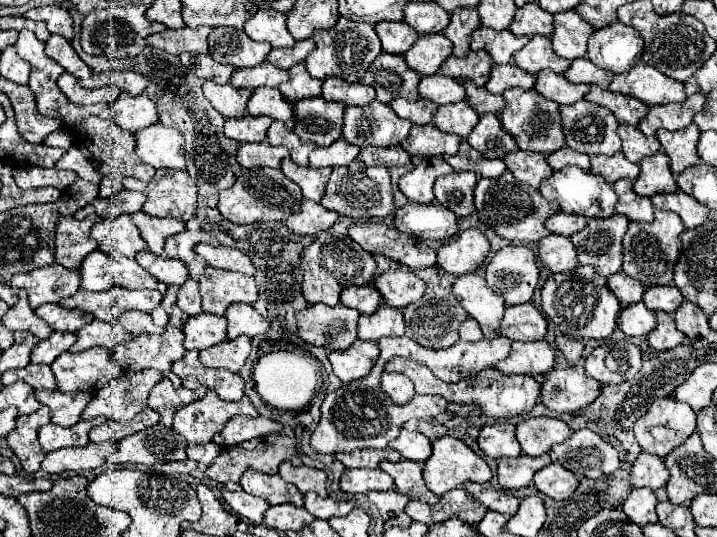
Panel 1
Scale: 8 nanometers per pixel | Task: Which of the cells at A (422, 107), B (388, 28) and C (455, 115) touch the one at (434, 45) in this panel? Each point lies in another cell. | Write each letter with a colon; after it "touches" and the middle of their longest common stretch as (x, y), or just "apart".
A: apart
B: touches (411, 46)
C: apart

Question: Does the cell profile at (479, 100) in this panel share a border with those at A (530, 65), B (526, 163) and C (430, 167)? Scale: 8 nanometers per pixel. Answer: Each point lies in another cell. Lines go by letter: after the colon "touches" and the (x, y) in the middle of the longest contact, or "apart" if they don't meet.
A: apart
B: apart
C: apart

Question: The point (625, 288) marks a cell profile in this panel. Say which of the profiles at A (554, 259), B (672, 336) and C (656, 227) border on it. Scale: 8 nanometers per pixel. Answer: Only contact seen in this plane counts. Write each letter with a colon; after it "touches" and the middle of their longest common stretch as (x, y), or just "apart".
A: apart
B: apart
C: touches (634, 278)

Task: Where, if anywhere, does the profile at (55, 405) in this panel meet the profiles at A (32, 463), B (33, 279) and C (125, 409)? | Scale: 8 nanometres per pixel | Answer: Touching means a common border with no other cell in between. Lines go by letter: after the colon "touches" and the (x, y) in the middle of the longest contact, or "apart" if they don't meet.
A: touches (49, 409)
B: apart
C: touches (85, 407)

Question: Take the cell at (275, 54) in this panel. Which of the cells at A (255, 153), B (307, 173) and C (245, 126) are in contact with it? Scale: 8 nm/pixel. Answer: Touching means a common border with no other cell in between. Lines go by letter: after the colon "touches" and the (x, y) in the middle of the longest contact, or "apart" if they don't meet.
A: apart
B: apart
C: apart

